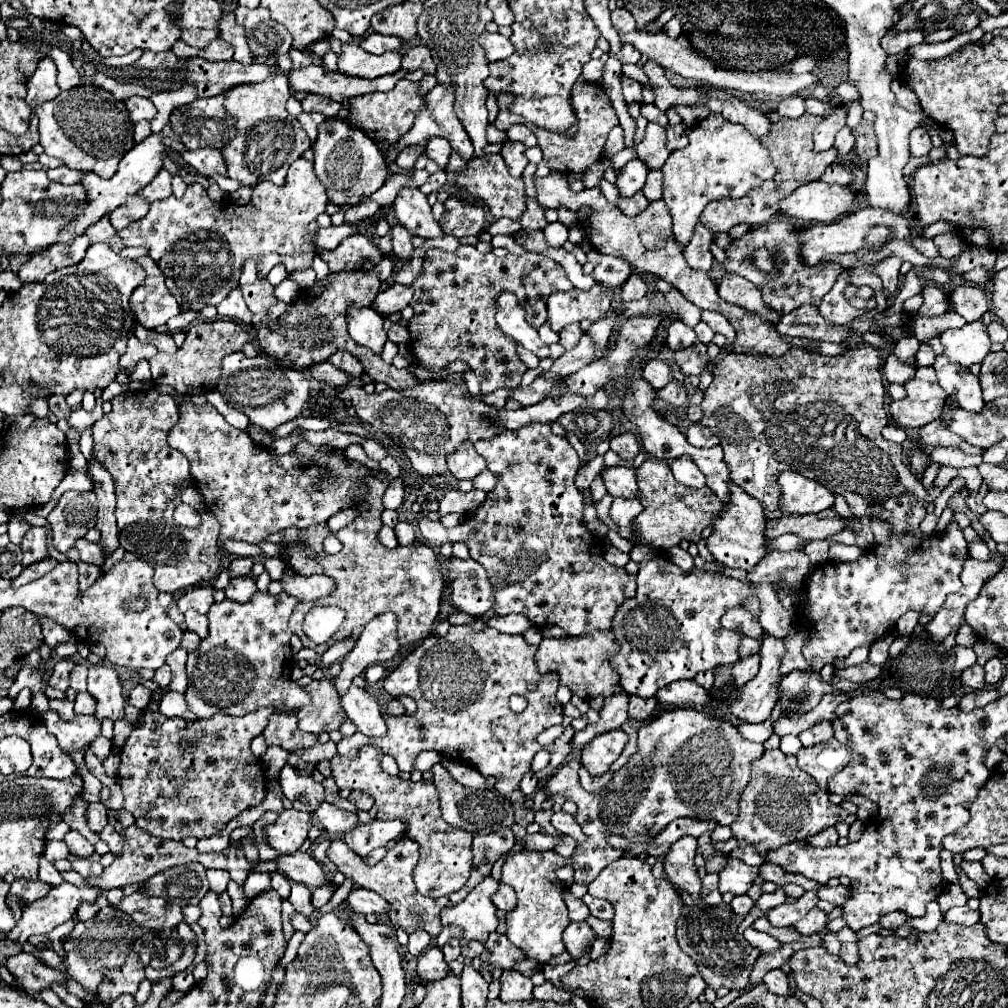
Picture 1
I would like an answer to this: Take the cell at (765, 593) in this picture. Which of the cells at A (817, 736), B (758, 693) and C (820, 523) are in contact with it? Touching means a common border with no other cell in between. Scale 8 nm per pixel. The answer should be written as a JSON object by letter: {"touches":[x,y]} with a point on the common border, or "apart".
{"A":"apart","B":{"touches":[775,636]},"C":"apart"}

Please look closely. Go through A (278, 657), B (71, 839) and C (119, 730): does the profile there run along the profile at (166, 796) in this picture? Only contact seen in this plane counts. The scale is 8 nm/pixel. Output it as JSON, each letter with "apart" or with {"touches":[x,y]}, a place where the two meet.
{"A":{"touches":[243,714]},"B":"apart","C":{"touches":[127,738]}}

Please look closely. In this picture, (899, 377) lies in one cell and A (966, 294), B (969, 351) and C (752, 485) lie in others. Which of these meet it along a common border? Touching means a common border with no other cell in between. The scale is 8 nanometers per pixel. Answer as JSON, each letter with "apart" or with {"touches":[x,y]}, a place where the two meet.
{"A":"apart","B":"apart","C":{"touches":[881,370]}}

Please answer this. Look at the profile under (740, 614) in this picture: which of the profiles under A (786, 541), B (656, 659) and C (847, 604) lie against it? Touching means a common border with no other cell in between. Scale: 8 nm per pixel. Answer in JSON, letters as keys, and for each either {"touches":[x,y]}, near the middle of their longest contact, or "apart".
{"A":"apart","B":{"touches":[723,626]},"C":"apart"}

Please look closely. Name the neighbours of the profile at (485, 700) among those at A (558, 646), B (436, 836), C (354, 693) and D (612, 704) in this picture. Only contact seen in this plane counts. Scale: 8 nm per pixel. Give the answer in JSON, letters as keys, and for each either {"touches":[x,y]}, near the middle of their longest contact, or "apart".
{"A":{"touches":[540,671]},"B":{"touches":[361,749]},"C":{"touches":[378,736]},"D":{"touches":[571,742]}}

